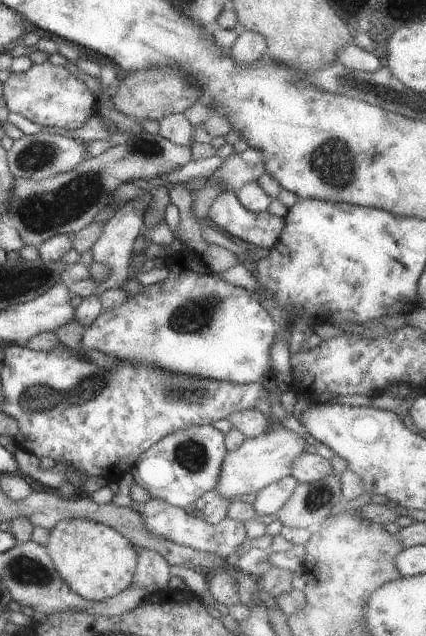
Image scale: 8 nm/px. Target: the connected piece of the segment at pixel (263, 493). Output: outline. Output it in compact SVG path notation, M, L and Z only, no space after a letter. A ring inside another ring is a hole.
M292 475L271 483L251 497L252 505L258 517L275 514L292 495L299 481Z

